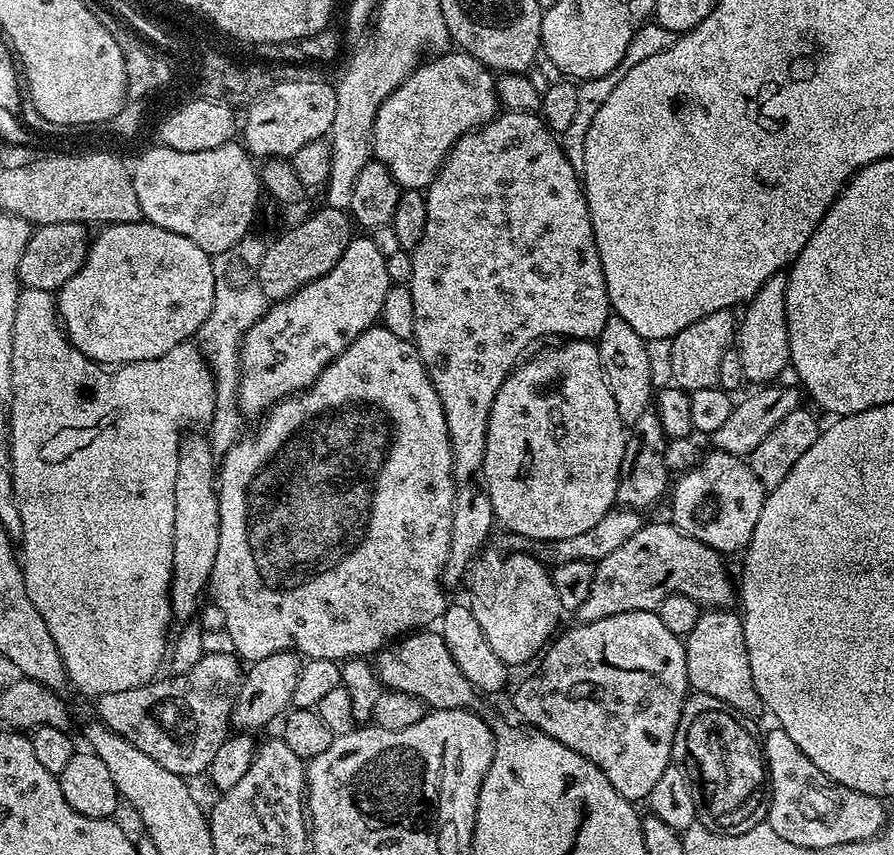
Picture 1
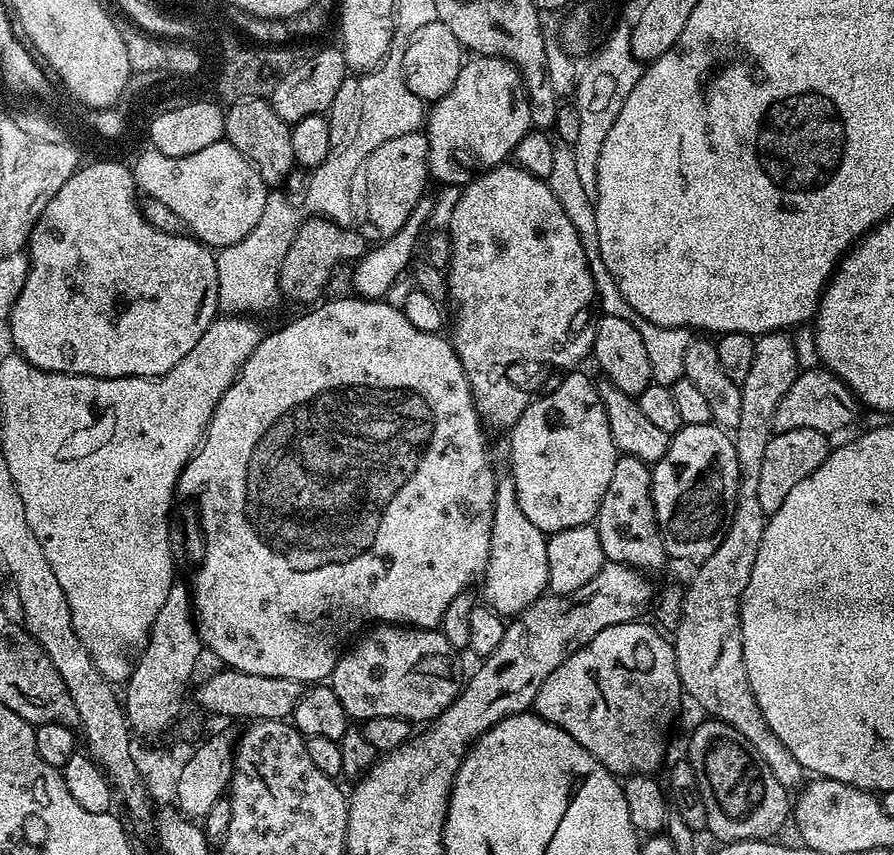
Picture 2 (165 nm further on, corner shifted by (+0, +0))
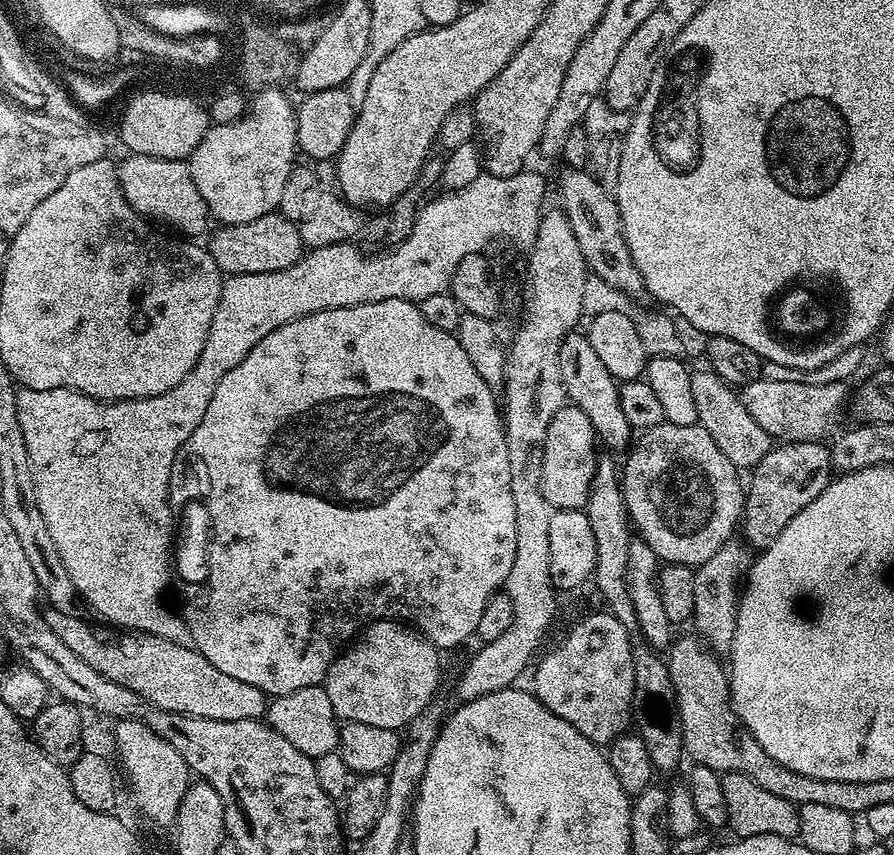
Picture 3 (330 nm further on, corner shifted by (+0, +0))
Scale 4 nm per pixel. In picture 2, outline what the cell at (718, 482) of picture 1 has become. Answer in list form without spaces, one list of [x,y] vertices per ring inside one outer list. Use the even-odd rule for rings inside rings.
[[[715,423],[694,426],[685,424],[671,433],[666,454],[652,469],[652,501],[654,514],[662,534],[664,551],[676,560],[705,560],[722,542],[728,523],[734,514],[734,502],[738,494],[738,454],[735,439]]]

